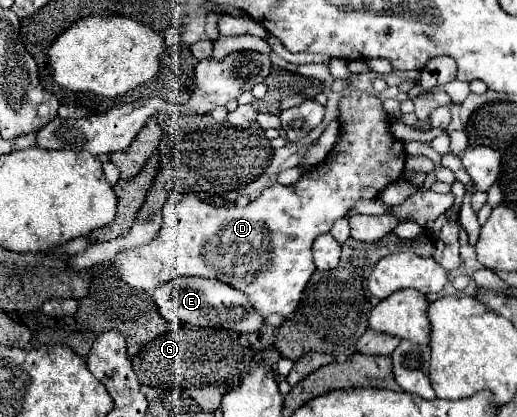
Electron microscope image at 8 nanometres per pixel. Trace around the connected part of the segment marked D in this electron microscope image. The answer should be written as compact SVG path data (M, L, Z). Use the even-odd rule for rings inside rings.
M348 92L340 100L340 120L346 126L340 130L340 138L334 150L326 156L326 160L312 168L302 180L292 186L270 186L248 206L230 206L216 208L202 202L194 194L172 194L162 208L162 228L154 240L144 246L122 250L116 254L106 266L120 280L134 280L134 290L154 292L156 286L170 282L176 276L202 276L202 278L218 278L220 282L228 282L236 290L244 290L254 310L268 318L270 314L280 314L282 318L290 318L294 314L302 290L306 288L310 276L316 266L312 262L312 242L318 234L324 234L332 228L334 220L342 218L350 212L350 206L358 198L376 198L390 182L396 182L404 170L404 142L388 136L388 120L382 110L382 102L376 96L366 92Z

